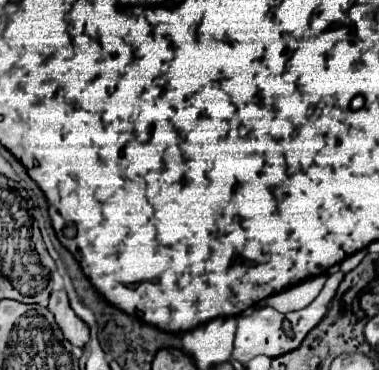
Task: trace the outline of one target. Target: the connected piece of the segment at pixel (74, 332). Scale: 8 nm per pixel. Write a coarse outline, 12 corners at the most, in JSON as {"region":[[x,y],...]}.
{"region":[[64,290],[50,296],[56,324],[76,346],[88,342],[88,326],[80,320]]}

